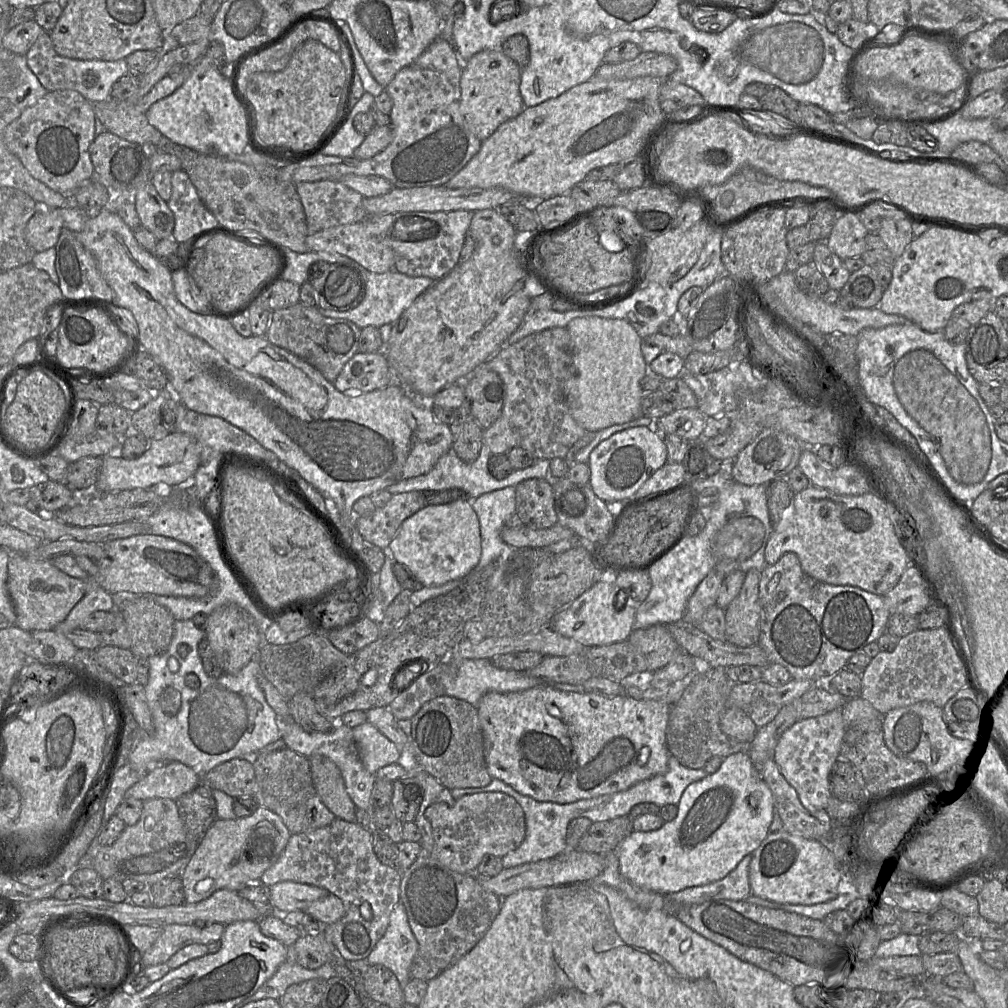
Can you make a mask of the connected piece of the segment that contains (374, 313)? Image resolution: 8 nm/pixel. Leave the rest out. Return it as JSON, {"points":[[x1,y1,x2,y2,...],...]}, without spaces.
{"points":[[366,270,366,294,363,301,349,311,332,311,320,309,327,317,350,320,359,328,375,326,380,328,384,324,395,323,402,313,437,280,428,277,411,277,395,270,385,273,374,273]]}

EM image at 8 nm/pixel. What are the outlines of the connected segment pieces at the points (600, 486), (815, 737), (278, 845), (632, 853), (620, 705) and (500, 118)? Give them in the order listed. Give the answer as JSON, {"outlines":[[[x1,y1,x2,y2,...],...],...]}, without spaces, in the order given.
{"outlines":[[[646,426,625,429,599,443,590,453,590,486,613,514,616,509,642,498,633,499,644,482,662,467,666,460,666,445,656,433]],[[836,708,826,714,795,722,782,734,776,745,774,760,809,811,825,810,827,807,831,796,828,773,840,755,844,734,842,709]],[[261,805,253,814,243,818,216,818,201,837,195,853,180,874,184,902,199,902,219,889,237,891,246,884,260,882,263,873,278,860,290,837,291,833,282,818]],[[740,751,724,758,720,768,713,774,708,774,703,779,691,783,683,792,677,805,678,813,675,819,663,823,654,831,640,832,632,831,617,847,616,856,618,858,619,872,629,882,637,887,662,895,680,892,686,888,705,885,727,876,738,863,748,854,752,854,769,834,769,827,772,822,774,805,773,795,763,780,760,771,755,767,747,751]],[[551,686,510,693,489,692,476,706,490,776,537,801,559,804,621,792,665,773,670,756,666,729,672,707,660,699,609,697,587,691,561,691]],[[499,49,480,51,463,62,460,78,460,112,470,131,481,141,526,108,519,90,521,71,521,68]]]}

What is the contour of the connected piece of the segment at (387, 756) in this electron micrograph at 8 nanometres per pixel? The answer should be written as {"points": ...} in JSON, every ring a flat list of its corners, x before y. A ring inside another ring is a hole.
{"points":[[368,721,352,728,352,733,360,760,371,774,397,763,401,755,409,756,407,749,400,749]]}

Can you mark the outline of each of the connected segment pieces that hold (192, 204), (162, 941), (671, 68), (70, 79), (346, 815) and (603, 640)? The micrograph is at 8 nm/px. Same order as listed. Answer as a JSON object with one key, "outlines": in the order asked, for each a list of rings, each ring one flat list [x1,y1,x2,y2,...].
{"outlines":[[[185,171,172,172,172,194,167,201,174,215,172,238,177,243,186,243,186,250,202,236,224,228,204,206]],[[211,922,203,928,194,924,168,924,154,944,141,953,144,967,166,963,181,948,198,943,208,945,221,939,225,925]],[[642,51,636,58,622,63,602,63,595,76,604,79,633,79,638,77,668,78,677,68,676,60,666,54]],[[47,31,38,37,26,57,29,68,47,91,74,90,91,103,109,99,112,85,129,71,125,59,79,60,61,56,55,51,50,33]],[[323,755,308,757,314,786,325,806,337,817,356,821,356,806,348,795,337,765]],[[597,582,572,603,559,610,551,621,551,627,559,634,571,638,585,647,606,646,613,643,626,641,634,630,635,613,638,606,627,598,626,592,621,594,626,597,622,608,617,608,616,593,618,587,614,582]]]}

